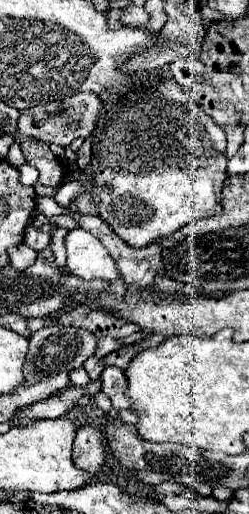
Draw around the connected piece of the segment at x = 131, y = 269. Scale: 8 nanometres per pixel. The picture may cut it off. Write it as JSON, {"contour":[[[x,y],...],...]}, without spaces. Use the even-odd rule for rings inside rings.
{"contour":[[[72,215],[78,225],[92,235],[96,235],[104,247],[110,251],[112,259],[116,261],[118,271],[122,273],[122,279],[134,287],[146,289],[154,285],[156,275],[164,273],[164,263],[160,257],[162,247],[158,243],[150,243],[148,247],[134,249],[126,245],[110,227],[96,215]]]}

